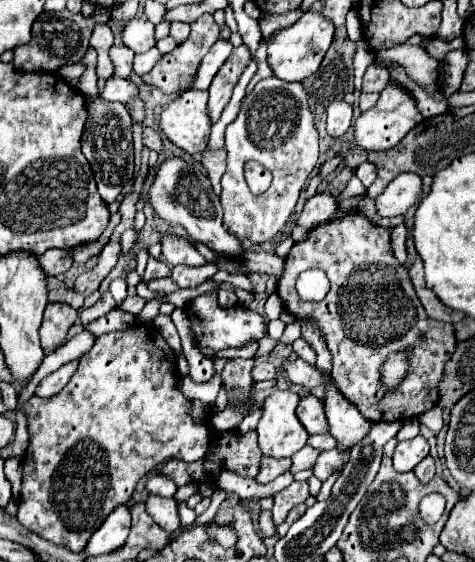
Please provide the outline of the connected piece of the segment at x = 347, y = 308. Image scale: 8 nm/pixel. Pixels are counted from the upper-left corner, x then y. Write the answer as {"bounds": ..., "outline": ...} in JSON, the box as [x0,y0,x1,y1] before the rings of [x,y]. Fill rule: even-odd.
{"bounds":[278,212,458,422],"outline":[[[350,212],[340,220],[318,226],[304,242],[294,244],[286,256],[284,276],[278,282],[278,296],[282,298],[286,310],[296,318],[312,316],[318,320],[334,358],[334,386],[368,422],[404,422],[436,406],[444,364],[454,354],[458,340],[452,324],[442,324],[426,316],[406,268],[396,262],[390,250],[388,228],[370,224],[368,218],[358,212]],[[308,268],[324,270],[332,284],[330,292],[320,302],[304,302],[296,294],[296,278]],[[366,270],[370,270],[370,282],[364,280],[356,284],[354,278]],[[358,318],[366,322],[368,332],[354,338],[352,324]],[[400,348],[410,348],[412,352],[410,374],[396,392],[378,400],[376,390],[380,384],[382,360]]]}

